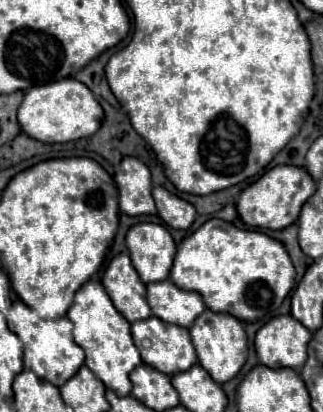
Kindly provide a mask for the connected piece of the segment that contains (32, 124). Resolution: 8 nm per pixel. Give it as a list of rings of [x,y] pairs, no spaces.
[[[65,77],[47,85],[37,85],[25,93],[25,99],[19,107],[19,125],[21,129],[43,143],[67,143],[81,137],[93,135],[103,119],[103,109],[89,91],[87,85],[73,77]]]

